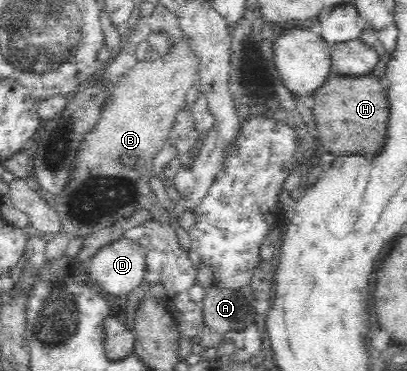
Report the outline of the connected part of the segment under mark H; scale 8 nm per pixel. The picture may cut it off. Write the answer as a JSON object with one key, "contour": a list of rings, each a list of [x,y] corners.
{"contour":[[[331,75],[313,98],[313,115],[323,151],[332,153],[335,159],[361,157],[369,160],[386,151],[390,135],[391,104],[384,81],[369,75],[360,78]]]}

